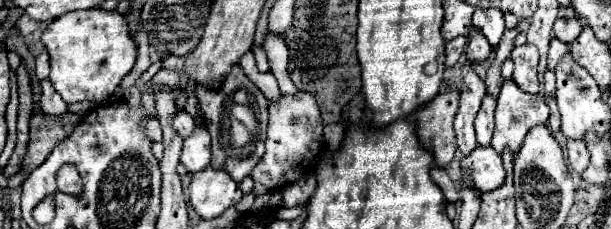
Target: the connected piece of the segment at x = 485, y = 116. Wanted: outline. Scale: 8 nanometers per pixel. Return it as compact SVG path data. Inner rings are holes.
M484 95L484 101L480 105L480 111L476 115L476 121L474 121L474 127L476 127L476 139L482 147L490 145L490 139L492 139L492 113L496 109L496 99L492 95Z

